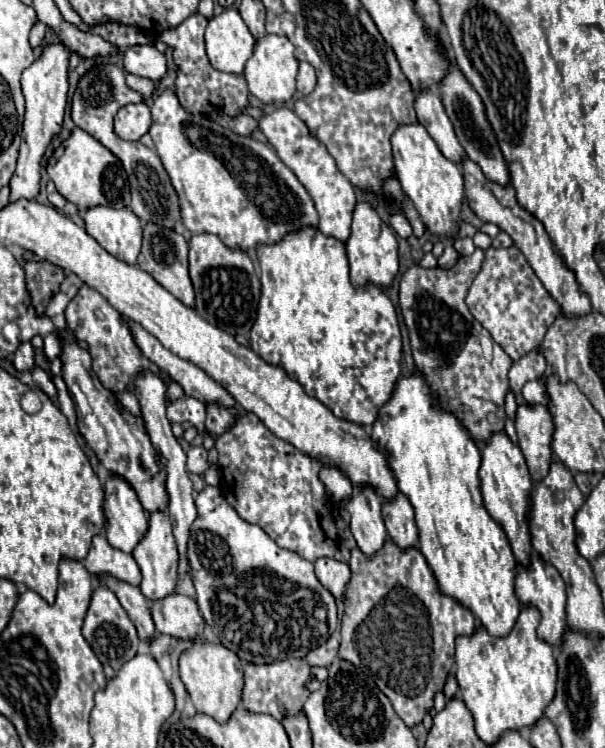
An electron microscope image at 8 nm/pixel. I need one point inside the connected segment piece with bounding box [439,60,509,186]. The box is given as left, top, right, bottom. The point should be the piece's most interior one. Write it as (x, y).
(463, 106)

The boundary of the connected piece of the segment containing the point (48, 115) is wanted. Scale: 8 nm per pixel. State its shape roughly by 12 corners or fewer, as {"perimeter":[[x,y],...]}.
{"perimeter":[[63,44],[23,72],[27,100],[9,202],[37,200],[67,110]]}

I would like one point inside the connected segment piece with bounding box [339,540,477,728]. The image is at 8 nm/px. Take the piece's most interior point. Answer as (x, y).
(398, 628)

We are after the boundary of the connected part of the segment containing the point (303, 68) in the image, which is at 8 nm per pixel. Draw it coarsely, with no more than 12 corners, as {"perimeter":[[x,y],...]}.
{"perimeter":[[309,62],[299,64],[297,94],[307,96],[315,90],[317,78]]}

